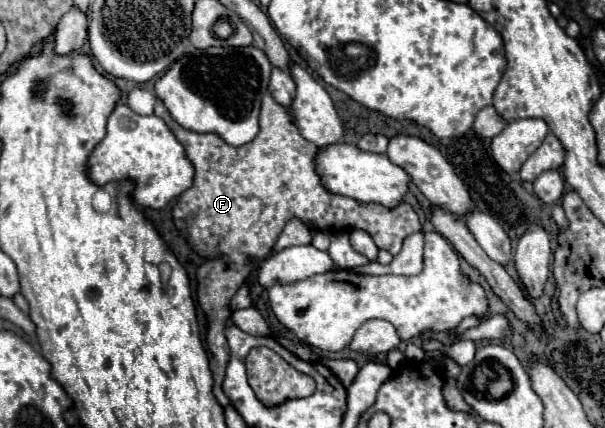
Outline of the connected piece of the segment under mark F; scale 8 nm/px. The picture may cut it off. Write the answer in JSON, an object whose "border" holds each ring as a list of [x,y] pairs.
{"border":[[[266,92],[264,100],[262,100],[258,136],[252,142],[238,146],[238,148],[228,146],[216,134],[196,134],[196,132],[184,130],[178,122],[172,120],[172,116],[168,114],[162,100],[156,102],[154,114],[166,122],[166,126],[172,130],[176,140],[184,146],[186,156],[194,166],[194,184],[176,200],[172,216],[174,216],[174,224],[180,230],[180,234],[192,244],[192,248],[200,256],[206,258],[204,266],[200,266],[198,272],[196,272],[196,278],[198,278],[198,292],[196,294],[198,294],[198,304],[202,306],[202,310],[208,314],[208,320],[210,320],[206,344],[208,344],[208,350],[212,352],[212,358],[214,358],[214,362],[210,362],[210,370],[214,374],[214,396],[216,396],[218,404],[222,408],[226,408],[230,402],[228,402],[226,394],[222,392],[222,380],[224,380],[224,370],[226,370],[228,356],[230,356],[228,342],[226,342],[226,336],[224,336],[224,322],[230,318],[228,304],[230,304],[232,296],[236,294],[236,290],[242,286],[244,278],[250,274],[250,262],[248,260],[252,256],[254,258],[268,256],[270,250],[274,248],[284,224],[290,218],[296,216],[296,218],[304,220],[308,226],[314,226],[318,230],[330,230],[330,232],[362,228],[362,230],[370,232],[370,236],[374,238],[378,248],[384,248],[392,254],[398,254],[404,238],[408,234],[420,232],[422,224],[420,224],[418,214],[412,210],[410,204],[400,204],[394,210],[388,210],[380,204],[360,204],[354,198],[328,192],[320,182],[320,174],[316,172],[318,148],[312,142],[304,140],[304,136],[296,128],[292,108],[290,106],[284,108],[282,104],[276,104],[276,100],[272,98],[270,92]]]}

